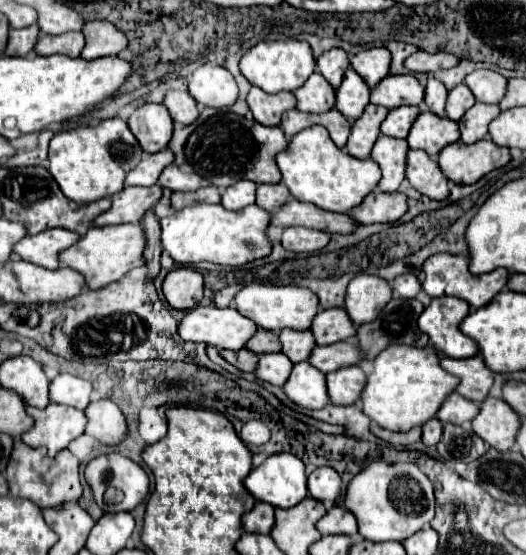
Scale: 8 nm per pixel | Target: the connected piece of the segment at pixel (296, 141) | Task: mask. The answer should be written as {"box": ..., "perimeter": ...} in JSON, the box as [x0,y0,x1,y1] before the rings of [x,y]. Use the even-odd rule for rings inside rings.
{"box":[278,127,380,213],"perimeter":[[[324,127],[304,129],[290,141],[288,149],[278,157],[278,167],[282,171],[282,181],[290,189],[294,199],[314,203],[324,211],[350,213],[362,199],[378,185],[380,167],[372,159],[354,159],[344,149],[338,149]]]}

